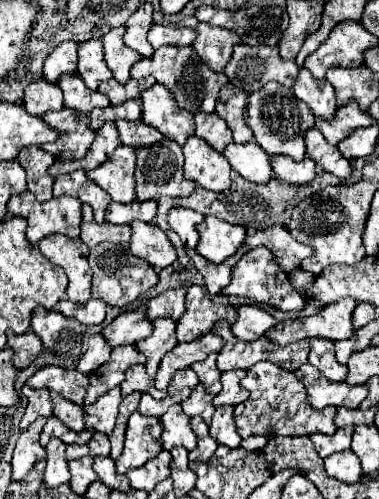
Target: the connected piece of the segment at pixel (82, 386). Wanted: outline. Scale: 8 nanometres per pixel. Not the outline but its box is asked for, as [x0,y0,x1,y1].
[28,365,88,405]

